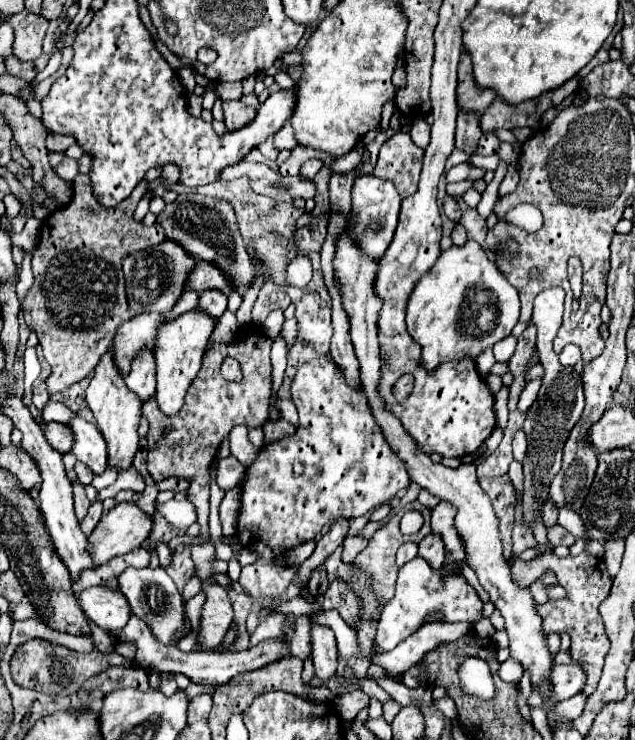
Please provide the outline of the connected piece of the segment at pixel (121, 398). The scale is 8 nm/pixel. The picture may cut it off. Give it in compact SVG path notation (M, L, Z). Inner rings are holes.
M107 351L99 365L95 367L93 379L87 387L87 395L85 401L89 405L89 409L93 411L93 417L97 421L97 429L101 431L103 439L107 441L107 467L113 467L117 471L125 471L133 465L133 457L137 453L139 447L139 435L137 435L137 425L139 425L139 413L141 413L141 405L135 393L131 393L121 377L121 373L117 371L115 363L113 363L113 355L111 351Z

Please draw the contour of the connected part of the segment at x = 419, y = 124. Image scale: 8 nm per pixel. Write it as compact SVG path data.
M415 119L411 123L411 131L409 133L411 133L411 139L413 139L413 143L417 147L425 149L429 145L429 125L427 125L425 119Z

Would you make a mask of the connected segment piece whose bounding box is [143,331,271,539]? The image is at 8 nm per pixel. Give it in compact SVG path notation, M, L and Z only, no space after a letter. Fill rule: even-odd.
M251 331L251 335L243 341L213 345L205 357L203 367L199 369L195 381L189 387L189 393L185 397L185 405L181 411L173 417L165 417L157 405L155 397L143 405L143 415L149 421L149 457L147 457L147 469L155 481L163 481L167 477L187 477L191 479L189 487L189 501L197 507L197 521L201 525L203 539L209 539L209 467L217 455L217 449L221 441L231 433L237 425L251 425L261 427L267 421L269 413L269 399L271 399L271 341L265 339L259 331ZM233 357L241 365L243 381L227 381L221 375L221 363ZM171 425L171 433L163 433L163 427Z

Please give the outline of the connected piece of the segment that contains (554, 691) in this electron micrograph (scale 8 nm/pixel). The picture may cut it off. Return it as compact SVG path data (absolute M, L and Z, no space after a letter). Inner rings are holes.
M555 663L555 669L551 669L551 699L555 703L573 697L583 689L583 685L585 675L577 663L571 665Z

